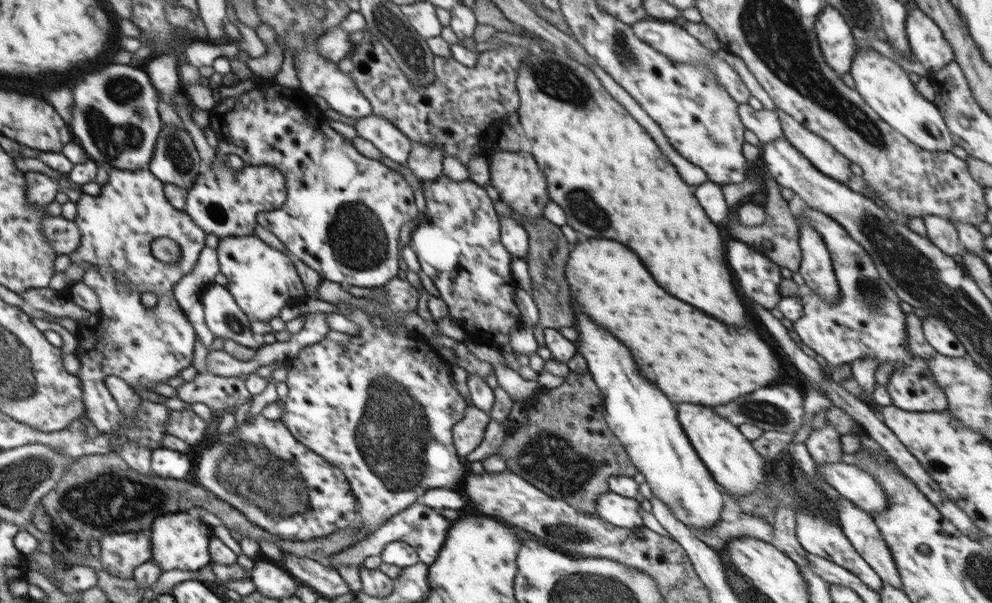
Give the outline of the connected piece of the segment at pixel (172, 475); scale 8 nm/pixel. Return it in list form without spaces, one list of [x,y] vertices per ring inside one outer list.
[[[161,447],[151,452],[151,467],[158,477],[176,480],[189,479],[192,459],[192,455]]]

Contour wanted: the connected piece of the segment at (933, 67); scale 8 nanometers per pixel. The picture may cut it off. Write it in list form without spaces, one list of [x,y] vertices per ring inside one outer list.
[[[918,7],[907,13],[905,29],[911,54],[927,69],[927,76],[955,60],[942,29]]]

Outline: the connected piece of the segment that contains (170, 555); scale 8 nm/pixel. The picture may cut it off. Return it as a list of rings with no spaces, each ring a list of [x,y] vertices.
[[[174,512],[154,519],[147,535],[151,542],[151,559],[166,570],[200,570],[211,563],[209,544],[212,528],[185,512]]]

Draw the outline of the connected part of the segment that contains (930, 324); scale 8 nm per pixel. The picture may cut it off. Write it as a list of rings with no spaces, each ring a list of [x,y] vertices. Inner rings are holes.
[[[928,316],[922,319],[922,330],[927,342],[938,353],[952,358],[967,356],[964,346],[954,332],[938,318]]]

